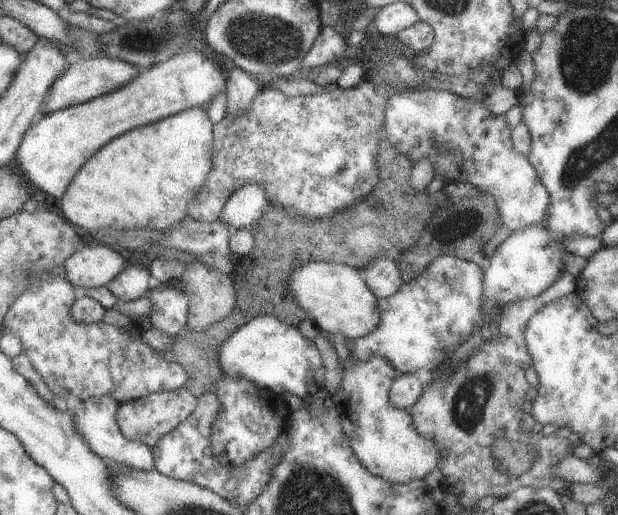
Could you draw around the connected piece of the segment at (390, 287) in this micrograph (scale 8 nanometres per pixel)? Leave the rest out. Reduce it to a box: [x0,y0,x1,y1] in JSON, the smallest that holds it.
[359,258,402,300]

